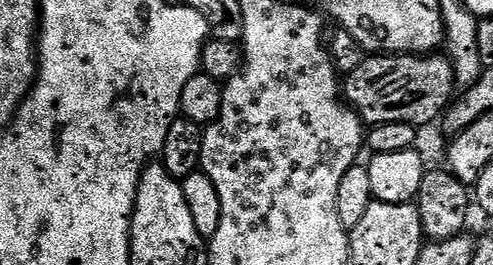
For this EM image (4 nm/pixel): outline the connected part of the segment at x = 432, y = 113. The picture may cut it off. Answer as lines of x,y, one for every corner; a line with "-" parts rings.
434,51
424,55
415,53
395,53
392,55
369,55
363,63
359,63
356,71
351,71
343,81
343,97
352,108
356,109
357,116
361,118
366,126
372,127
374,125
382,125
383,123
411,123
412,125
420,126
423,124
431,124
436,122
438,118
444,114
447,106
454,100
455,92
455,78
453,76
453,62
449,60
448,56
442,55
440,52

